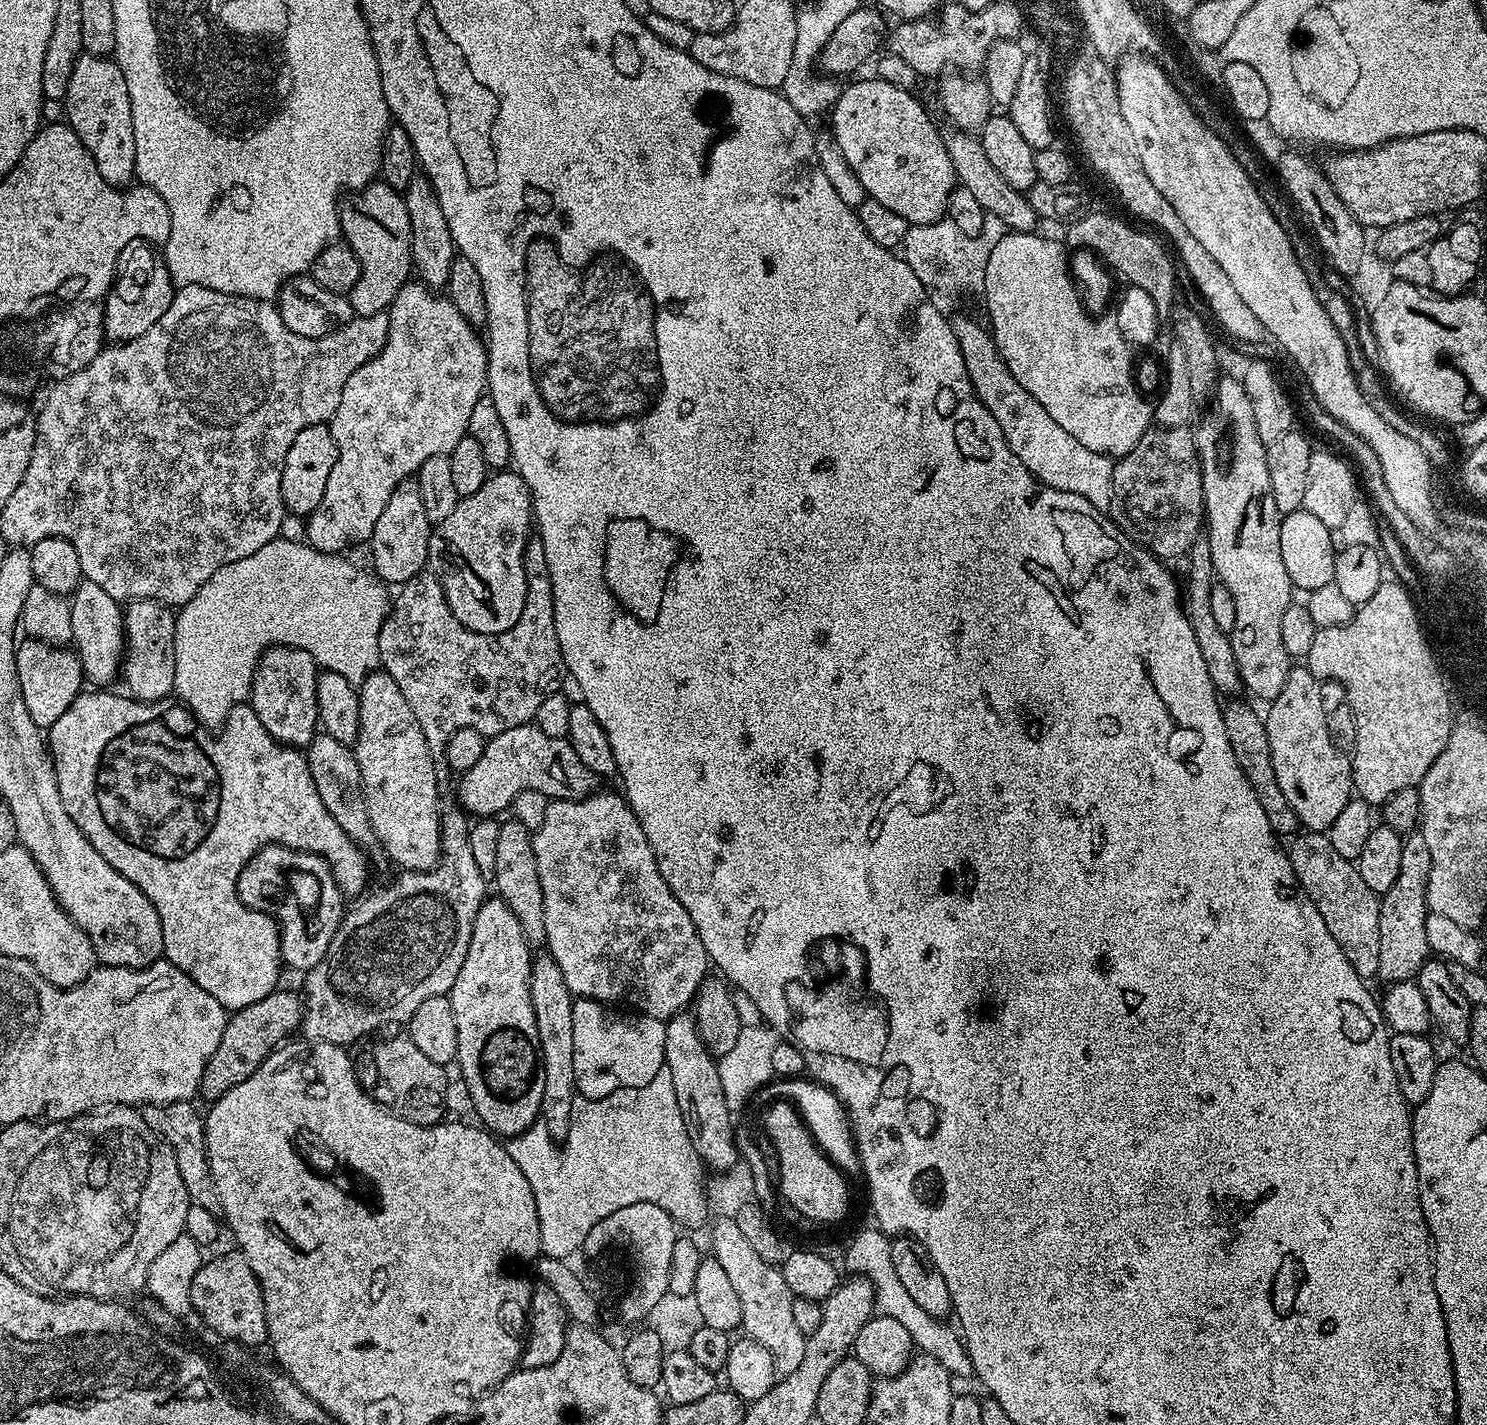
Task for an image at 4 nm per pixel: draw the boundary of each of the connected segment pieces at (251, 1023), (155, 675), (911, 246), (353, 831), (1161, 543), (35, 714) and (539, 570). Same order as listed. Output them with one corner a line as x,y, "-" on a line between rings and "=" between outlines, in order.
277,990
270,993
262,1002
250,1002
250,1006
235,1009
226,1022
226,1030
222,1030
222,1042
218,1042
218,1050
209,1058
208,1065
200,1079
199,1099
211,1102
222,1098
226,1090
238,1086
238,1082
246,1082
266,1062
271,1052
275,1052
293,1035
292,1031
302,1024
302,1000
292,992
=
133,600
123,609
124,638
126,651
123,653
122,679
129,693
137,700
163,700
174,692
174,630
176,617
173,609
157,600
=
987,215
981,232
977,236
967,236
962,234
952,219
945,216
934,223
909,225
902,245
902,255
910,270
918,274
925,288
964,292
967,288
979,289
983,285
986,262
996,243
1005,235
1005,227
1000,218
=
321,731
306,746
306,755
314,786
318,786
318,798
322,798
322,806
330,810
330,818
334,818
334,822
338,822
338,826
342,826
342,830
346,830
350,839
365,853
377,851
376,835
370,826
370,814
355,751
349,745
338,742
338,738
330,738
330,734
=
1153,427
1140,441
1112,465
1112,504
1107,515
1135,544
1141,544
1153,556
1165,562
1187,557
1205,523
1204,502
1200,486
1200,456
1196,452
1195,435
1187,427
=
24,638
16,645
16,661
18,682
22,682
22,694
26,698
26,710
30,710
30,718
34,718
34,722
41,730
47,730
54,722
58,722
58,718
62,718
62,714
66,714
70,702
74,702
74,698
80,695
85,687
86,677
80,659
71,647
48,644
45,640
=
539,538
529,539
524,547
524,569
526,602
522,606
522,618
502,634
487,636
462,626
462,622
454,618
442,586
430,570
419,572
399,585
397,592
400,593
397,596
395,593
391,601
388,617
378,634
380,668
398,682
398,690
402,690
406,702
410,702
410,710
414,710
414,718
418,718
418,726
422,726
426,746
436,761
437,785
444,786
450,777
448,763
443,759
446,742
454,730
473,728
484,737
491,738
502,734
502,730
533,723
538,706
542,706
548,695
561,687
560,679
565,679
564,655
558,646
558,630
554,626
554,586
550,586
546,550

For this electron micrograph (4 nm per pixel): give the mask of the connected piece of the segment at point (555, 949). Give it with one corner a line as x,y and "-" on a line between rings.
597,790
581,800
552,800
546,810
546,818
542,818
542,826
538,826
532,832
532,845
534,858
538,858
538,882
542,882
546,948
554,962
558,962
558,970
562,970
562,978
565,979
573,997
599,1000
600,1003
609,1006
627,1006
637,1013
653,1016
665,1022
677,1012
685,1011
693,1003
700,983
709,975
710,961
702,946
702,938
698,938
694,922
690,922
690,914
686,914
682,902
678,902
670,886
666,886
658,870
656,856
650,850
650,842
646,842
646,834
642,834
638,818
632,813
632,807
628,805
623,795
619,791

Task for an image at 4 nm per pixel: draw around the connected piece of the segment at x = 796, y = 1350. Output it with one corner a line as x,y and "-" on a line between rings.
735,1219
720,1220
712,1228
712,1248
710,1254
730,1277
734,1290
742,1301
742,1332
745,1337
770,1350
777,1373
787,1374
798,1370
804,1353
805,1336
794,1322
793,1294
786,1286
779,1267
768,1264
746,1242
742,1230
738,1230

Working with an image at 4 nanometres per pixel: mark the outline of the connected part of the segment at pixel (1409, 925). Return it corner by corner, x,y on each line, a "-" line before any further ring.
1408,834
1403,837
1402,859
1398,878
1394,886
1380,896
1380,953
1378,954
1378,976
1384,982
1411,980
1430,959
1426,938
1428,906
1428,875
1430,874
1430,845
1422,834

